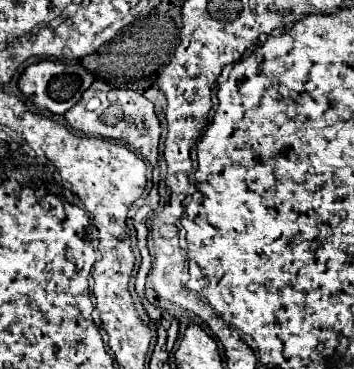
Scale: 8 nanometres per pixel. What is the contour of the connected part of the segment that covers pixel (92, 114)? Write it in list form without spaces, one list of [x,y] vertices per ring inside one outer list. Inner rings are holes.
[[[96,80],[82,96],[82,100],[66,112],[66,120],[74,130],[100,134],[102,138],[116,138],[126,142],[126,146],[138,154],[142,154],[154,168],[158,164],[158,142],[160,142],[160,120],[154,112],[154,104],[146,100],[142,94],[134,90],[108,88],[110,84],[104,80]],[[118,122],[118,124],[112,124]]]

